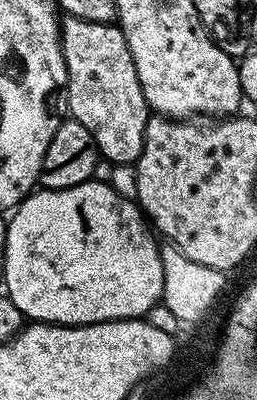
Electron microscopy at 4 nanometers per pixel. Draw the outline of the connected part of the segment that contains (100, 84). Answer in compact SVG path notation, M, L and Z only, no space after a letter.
M66 16L60 24L66 63L66 107L69 115L92 134L101 159L111 164L137 164L144 130L152 110L146 104L128 42L117 23L101 24Z

